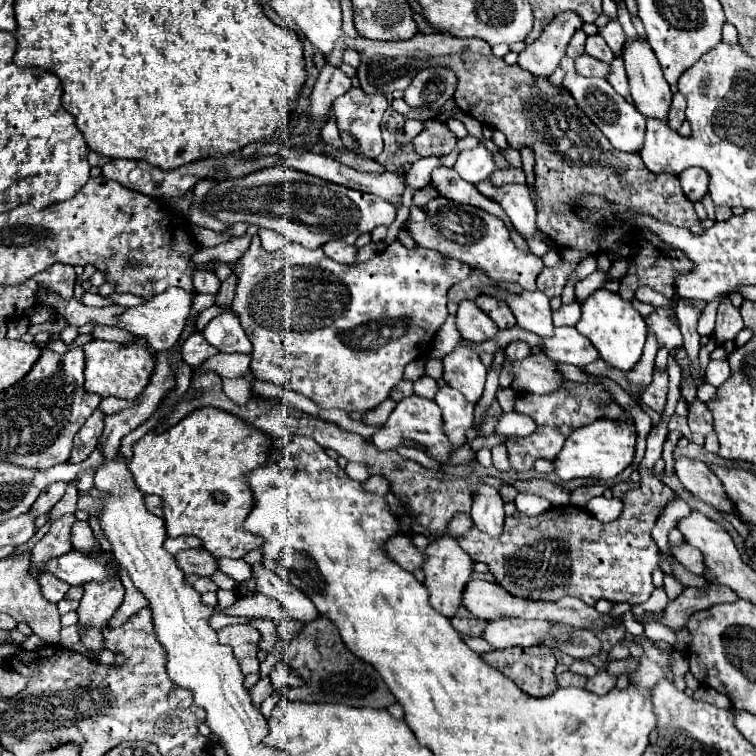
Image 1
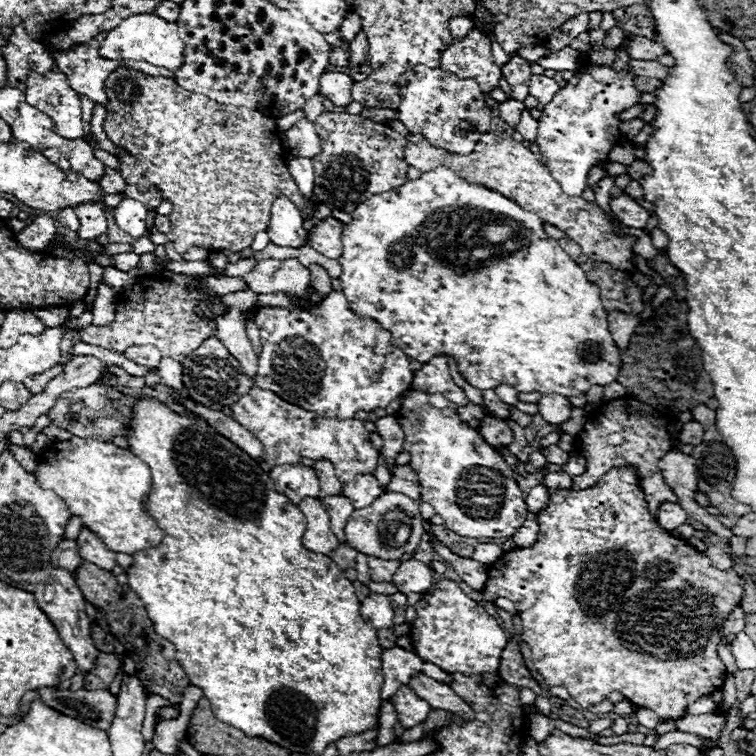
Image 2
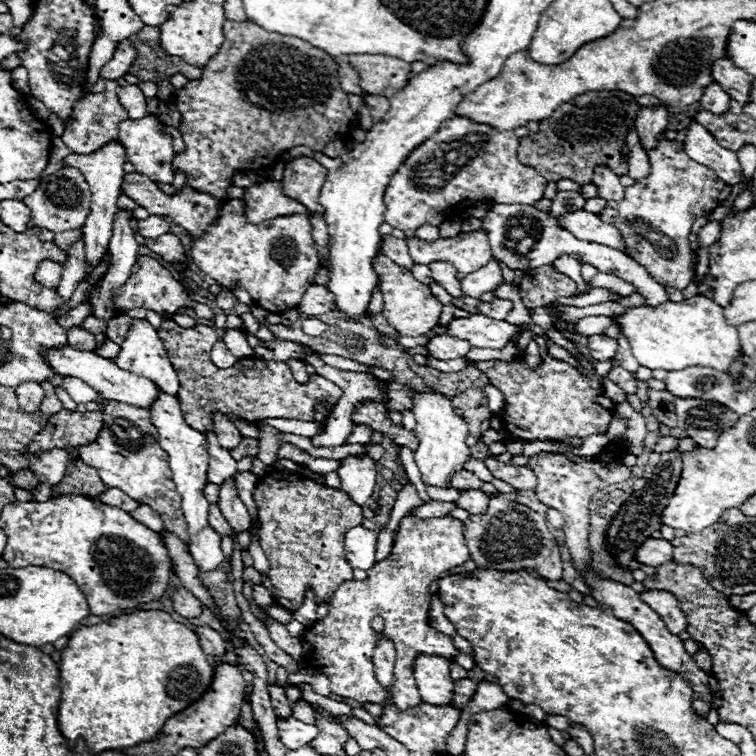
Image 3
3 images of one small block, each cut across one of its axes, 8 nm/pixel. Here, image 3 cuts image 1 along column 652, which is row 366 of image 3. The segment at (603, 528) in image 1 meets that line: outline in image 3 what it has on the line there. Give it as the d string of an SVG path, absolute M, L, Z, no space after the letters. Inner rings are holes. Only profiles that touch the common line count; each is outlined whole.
M570 338L576 342L578 350L584 358L578 362L590 372L590 378L580 376L580 372L566 362L556 360L552 356L542 358L542 366L538 370L530 370L524 360L516 360L514 364L498 364L496 360L476 362L474 366L482 370L488 380L504 394L504 408L500 412L504 426L516 426L520 430L508 430L510 434L522 440L564 440L570 436L592 436L604 434L608 430L610 420L614 418L614 410L610 400L604 394L600 376L590 366L590 354L586 352L586 338ZM428 356L428 366L436 368L440 372L458 372L466 368L466 358L456 358L456 360L436 360Z

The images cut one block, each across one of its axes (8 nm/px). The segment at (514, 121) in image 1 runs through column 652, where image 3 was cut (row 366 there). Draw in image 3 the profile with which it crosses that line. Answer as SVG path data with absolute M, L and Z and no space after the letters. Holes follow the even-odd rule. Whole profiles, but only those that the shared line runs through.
M164 320L158 330L158 336L180 380L178 400L182 414L186 422L192 428L198 428L200 432L212 430L210 414L214 410L234 414L248 422L258 422L264 418L296 418L304 422L314 422L316 402L324 402L328 412L326 418L330 418L334 406L344 394L338 386L330 384L318 374L312 374L310 382L298 384L292 378L292 372L286 362L264 360L258 356L246 358L244 370L216 368L210 360L210 350L216 344L216 332L204 324L198 324L196 328L180 328L174 320Z

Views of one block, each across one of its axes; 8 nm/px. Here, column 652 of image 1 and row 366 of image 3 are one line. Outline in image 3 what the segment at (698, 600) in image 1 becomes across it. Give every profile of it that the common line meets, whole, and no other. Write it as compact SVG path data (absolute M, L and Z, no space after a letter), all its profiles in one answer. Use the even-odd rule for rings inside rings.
M620 366L612 368L612 370L608 372L608 378L610 378L616 386L620 386L626 394L636 394L636 390L638 390L634 374L628 372L628 370L624 370L624 368L620 368Z

